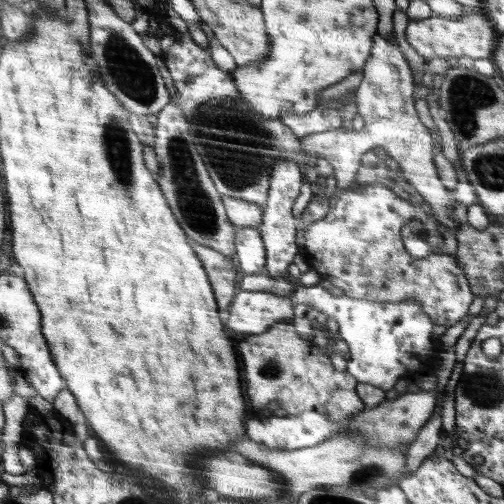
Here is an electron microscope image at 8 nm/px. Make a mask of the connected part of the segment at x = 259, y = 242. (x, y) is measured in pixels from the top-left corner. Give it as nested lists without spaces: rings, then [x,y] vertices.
[[[259,227],[238,229],[238,234],[235,235],[234,258],[237,259],[244,276],[265,270],[265,246]]]

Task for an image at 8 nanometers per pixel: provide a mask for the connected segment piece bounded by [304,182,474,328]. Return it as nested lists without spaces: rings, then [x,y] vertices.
[[[374,182],[354,190],[348,188],[337,193],[339,199],[335,206],[321,218],[306,226],[304,245],[306,261],[330,284],[341,288],[345,296],[356,299],[379,301],[380,303],[398,303],[402,300],[420,300],[423,312],[436,324],[449,328],[456,324],[462,316],[468,314],[468,308],[474,300],[474,290],[467,279],[466,270],[460,267],[458,256],[436,251],[428,258],[413,258],[404,248],[400,230],[412,219],[425,221],[429,212],[422,210],[414,203],[406,202],[406,198],[398,198],[384,184]]]

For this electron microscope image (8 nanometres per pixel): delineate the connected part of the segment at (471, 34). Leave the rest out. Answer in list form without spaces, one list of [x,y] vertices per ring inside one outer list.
[[[472,14],[472,16],[464,16],[464,18],[459,19],[432,15],[426,20],[409,20],[405,38],[408,44],[424,59],[470,57],[475,60],[488,59],[490,54],[493,54],[498,40],[498,32],[489,18],[482,16],[482,14]]]

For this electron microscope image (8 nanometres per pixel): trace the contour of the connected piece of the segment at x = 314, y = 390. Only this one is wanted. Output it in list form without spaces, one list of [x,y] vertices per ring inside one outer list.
[[[292,322],[276,324],[259,335],[244,336],[240,342],[240,358],[249,403],[254,410],[262,410],[272,400],[284,400],[290,417],[314,410],[327,413],[334,421],[352,418],[366,408],[358,393],[359,382],[351,373],[336,370],[331,354],[328,348],[318,348],[313,341],[297,335]]]

